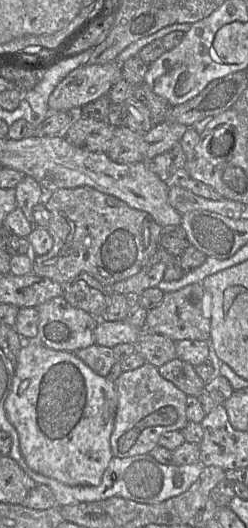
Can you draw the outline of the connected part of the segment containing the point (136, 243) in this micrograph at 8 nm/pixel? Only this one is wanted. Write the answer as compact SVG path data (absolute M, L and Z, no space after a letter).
M92 187L61 188L46 193L43 203L50 212L47 230L53 238L53 246L47 254L33 256L32 272L40 277L64 285L80 273L87 273L104 288L110 289L137 274L159 246L163 228L148 213L131 208L120 199Z

